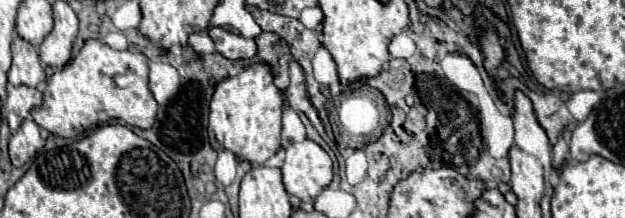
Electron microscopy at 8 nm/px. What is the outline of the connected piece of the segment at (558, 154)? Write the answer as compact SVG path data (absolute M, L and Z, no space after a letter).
M569 131L565 133L565 137L553 147L553 167L557 169L557 167L561 167L561 163L563 163L563 159L565 159L565 153L567 153L567 145L569 143Z

